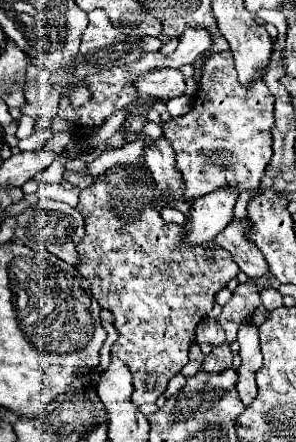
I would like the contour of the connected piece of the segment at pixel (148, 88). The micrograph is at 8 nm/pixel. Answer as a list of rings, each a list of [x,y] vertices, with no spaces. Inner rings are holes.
[[[154,70],[142,78],[138,78],[136,88],[142,96],[150,96],[150,98],[176,98],[184,94],[184,76],[180,70]]]

